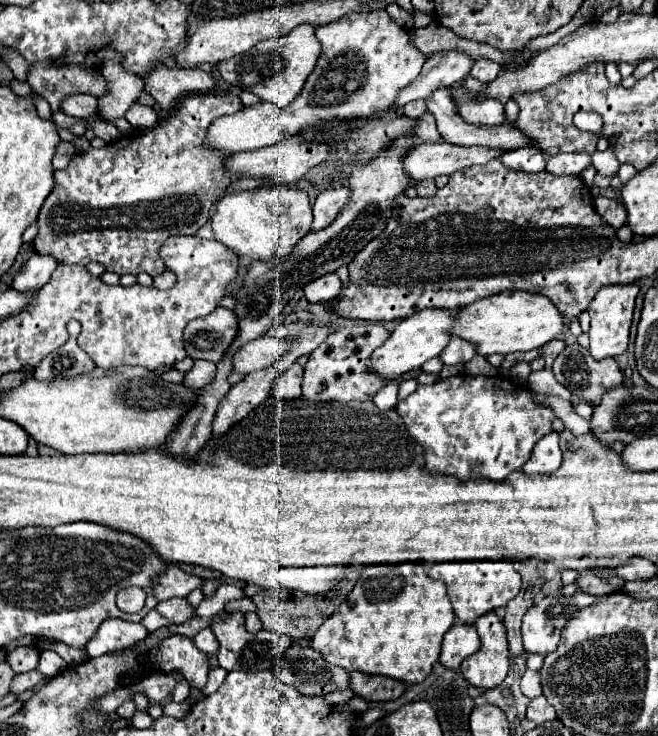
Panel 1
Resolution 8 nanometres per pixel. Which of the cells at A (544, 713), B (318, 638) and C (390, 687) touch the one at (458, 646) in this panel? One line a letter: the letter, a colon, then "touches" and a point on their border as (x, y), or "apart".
A: apart
B: touches (442, 641)
C: apart

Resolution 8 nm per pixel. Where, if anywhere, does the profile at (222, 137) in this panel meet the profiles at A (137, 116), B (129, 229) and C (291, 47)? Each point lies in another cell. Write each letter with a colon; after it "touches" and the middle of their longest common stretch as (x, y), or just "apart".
A: apart
B: touches (207, 129)
C: touches (305, 79)

